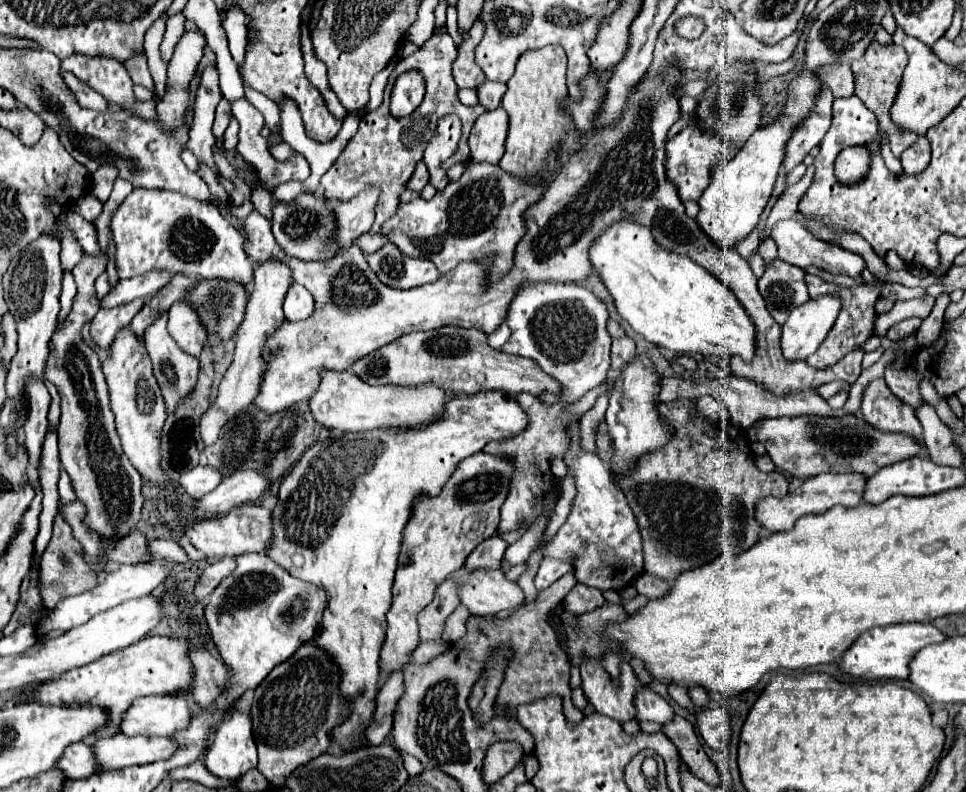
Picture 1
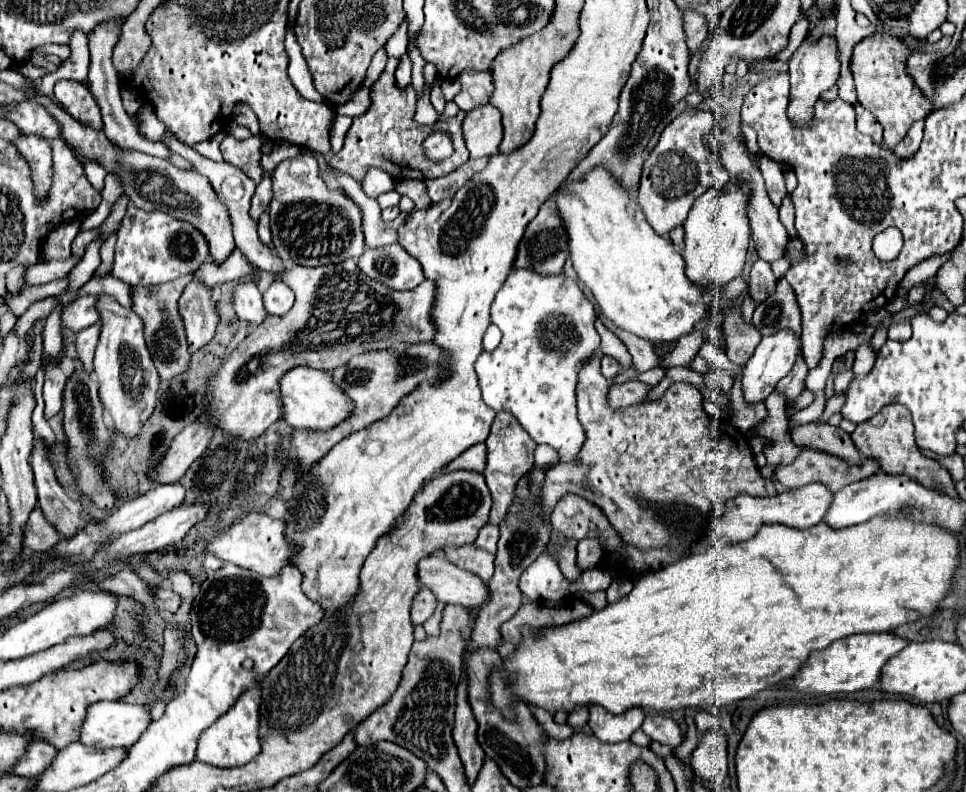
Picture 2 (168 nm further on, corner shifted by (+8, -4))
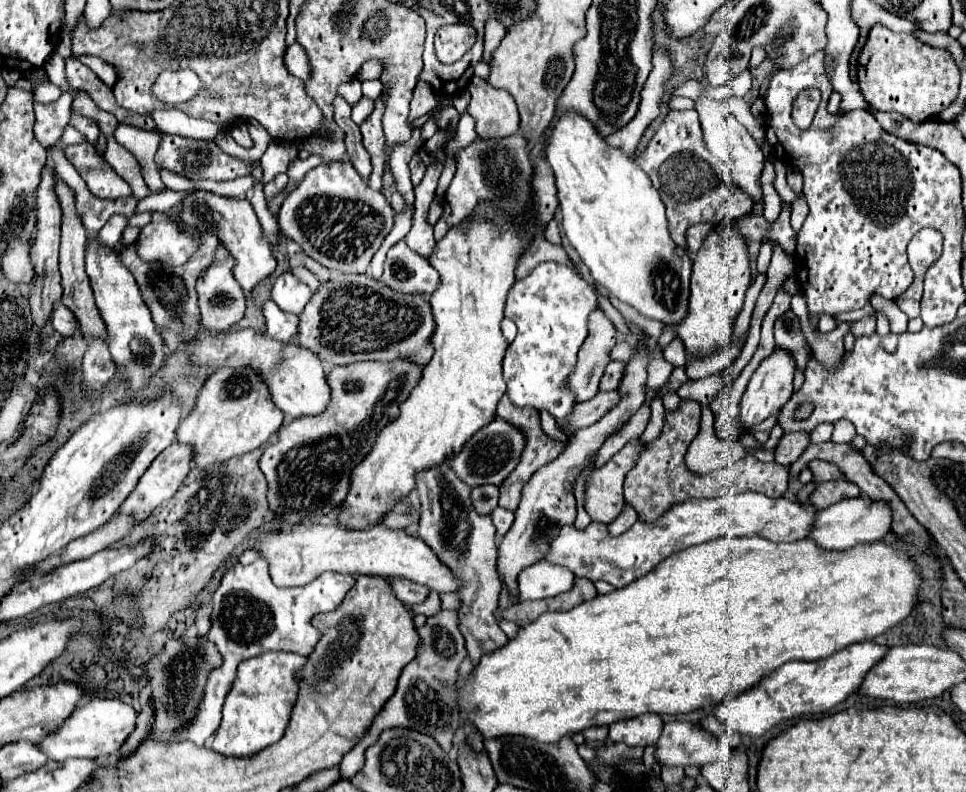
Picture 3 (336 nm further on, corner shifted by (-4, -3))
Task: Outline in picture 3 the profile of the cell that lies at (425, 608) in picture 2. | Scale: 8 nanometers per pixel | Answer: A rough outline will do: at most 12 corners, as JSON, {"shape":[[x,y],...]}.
{"shape":[[382,576],[402,604],[420,604],[430,592],[398,576]]}

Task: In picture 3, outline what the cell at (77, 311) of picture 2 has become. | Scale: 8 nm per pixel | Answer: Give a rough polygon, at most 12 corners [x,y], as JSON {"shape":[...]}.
{"shape":[[66,306],[52,310],[50,324],[62,336],[74,336],[74,316]]}

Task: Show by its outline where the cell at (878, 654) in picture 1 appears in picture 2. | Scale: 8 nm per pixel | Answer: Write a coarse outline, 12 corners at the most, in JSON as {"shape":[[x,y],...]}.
{"shape":[[864,633],[812,653],[792,687],[852,693],[876,687],[910,641]]}

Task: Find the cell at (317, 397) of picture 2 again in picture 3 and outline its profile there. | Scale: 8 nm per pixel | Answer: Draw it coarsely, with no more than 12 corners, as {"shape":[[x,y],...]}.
{"shape":[[200,322],[190,362],[252,368],[288,416],[326,410],[320,358],[244,328]]}

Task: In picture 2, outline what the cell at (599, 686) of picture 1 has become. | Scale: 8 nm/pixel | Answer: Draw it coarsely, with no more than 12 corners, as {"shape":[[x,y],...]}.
{"shape":[[590,705],[590,729],[606,743],[620,743],[640,729],[644,711],[610,715]]}

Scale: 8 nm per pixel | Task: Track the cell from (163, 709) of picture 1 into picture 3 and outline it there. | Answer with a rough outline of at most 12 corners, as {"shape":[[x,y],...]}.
{"shape":[[96,698],[38,748],[48,760],[118,754],[136,728],[122,700]]}

